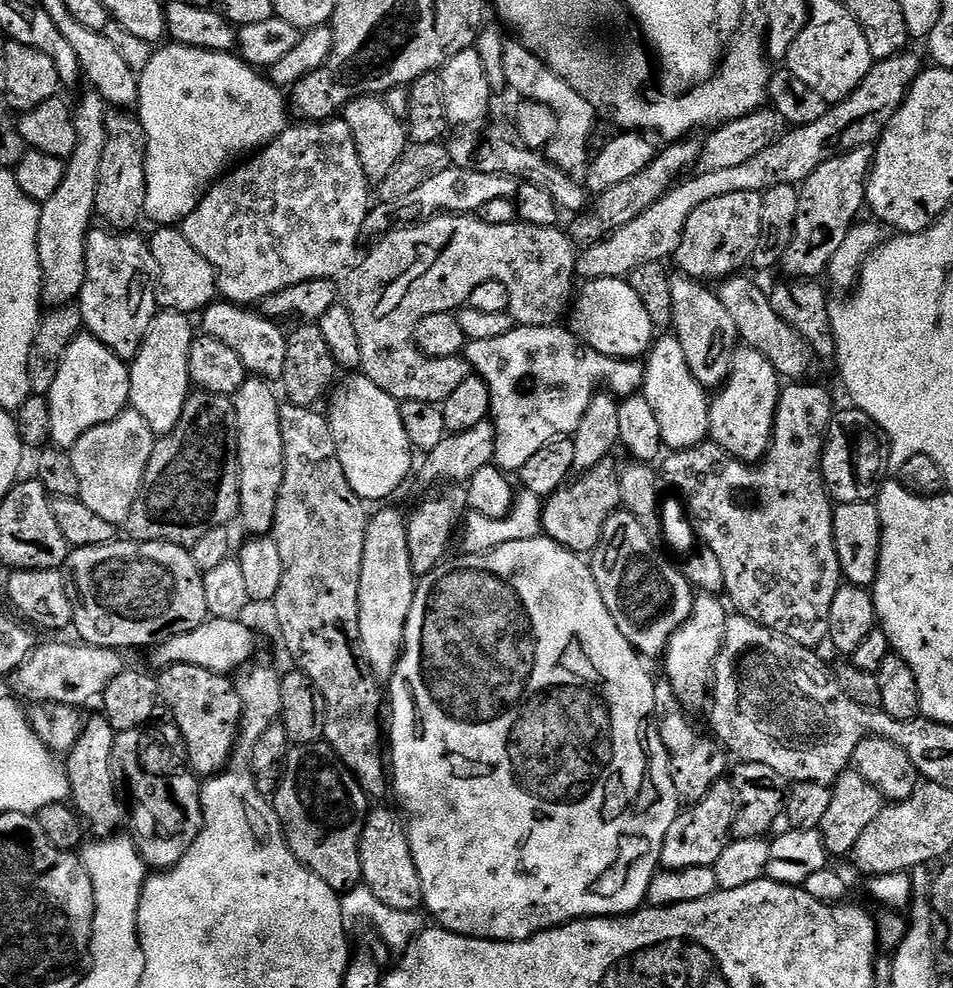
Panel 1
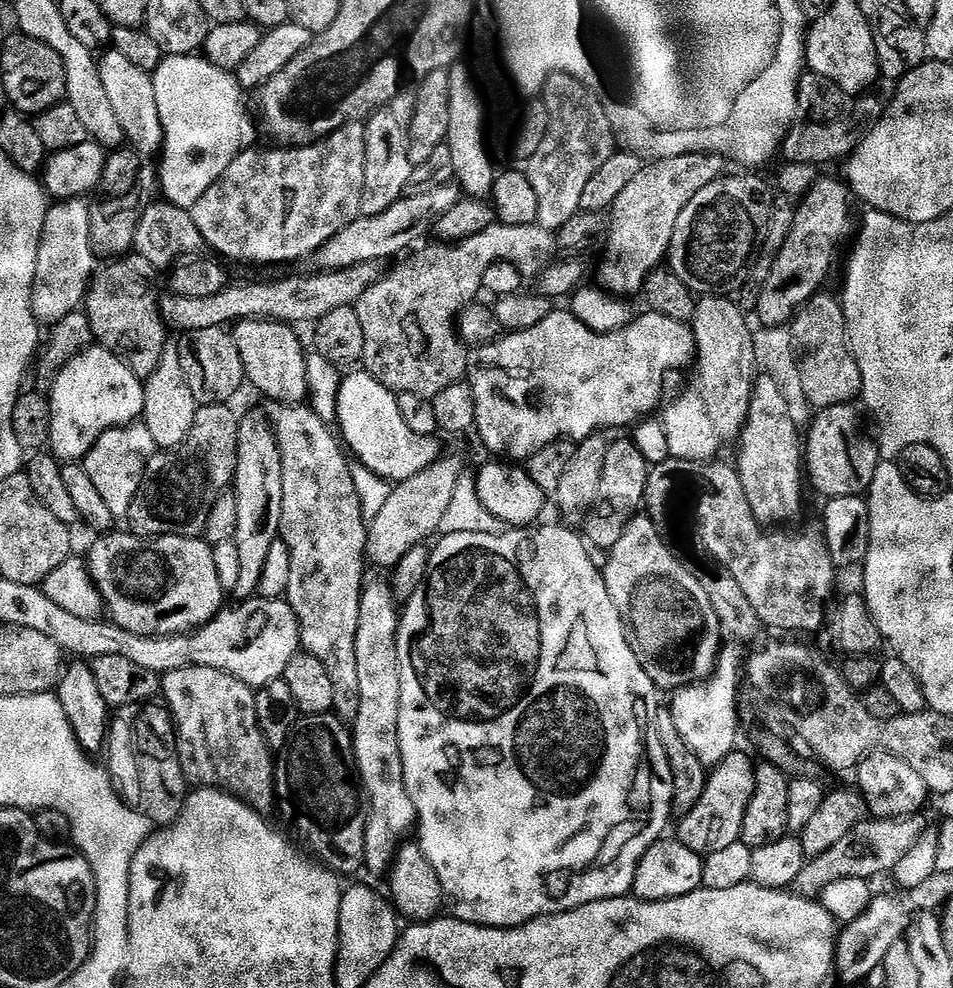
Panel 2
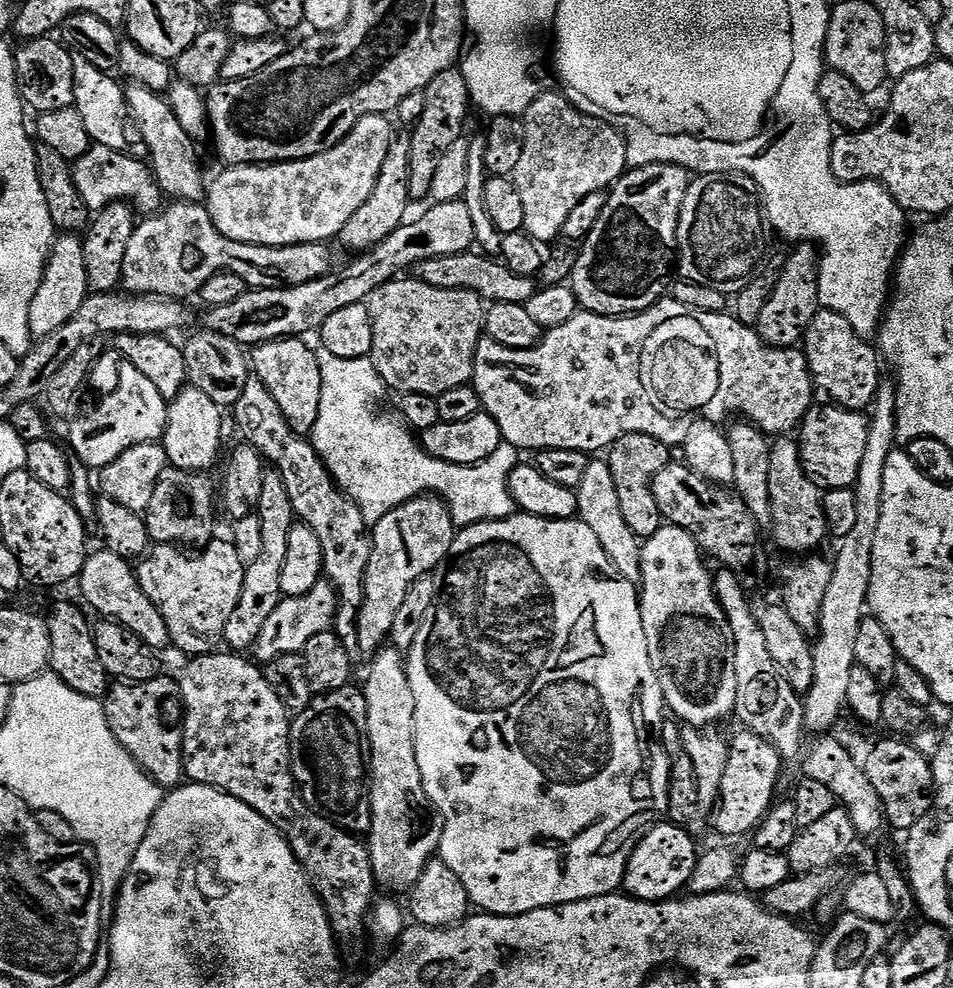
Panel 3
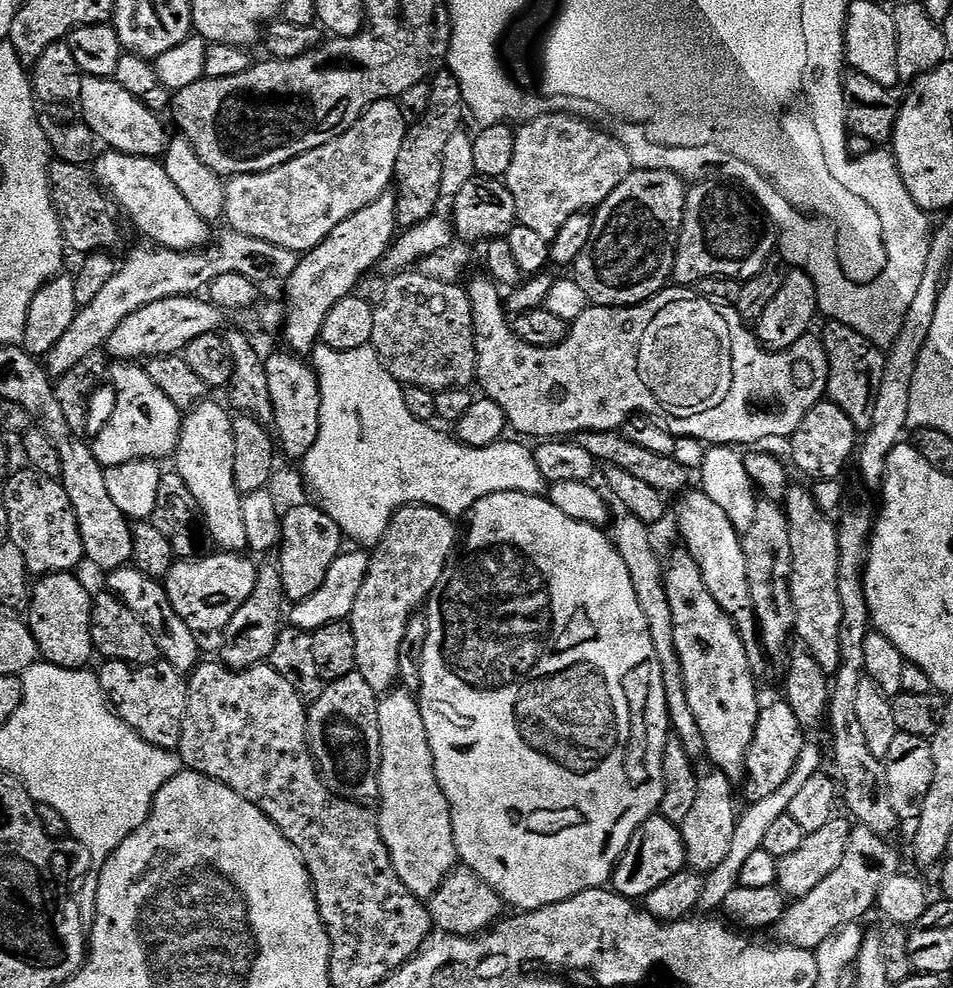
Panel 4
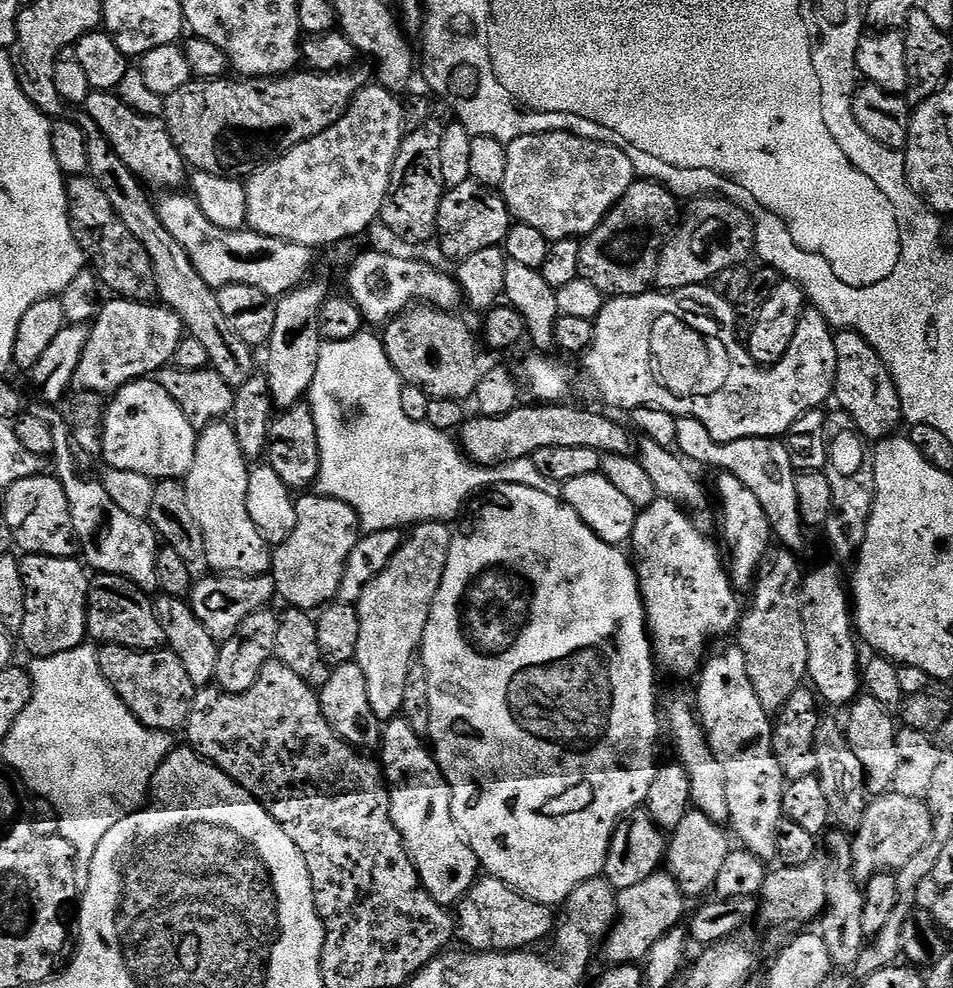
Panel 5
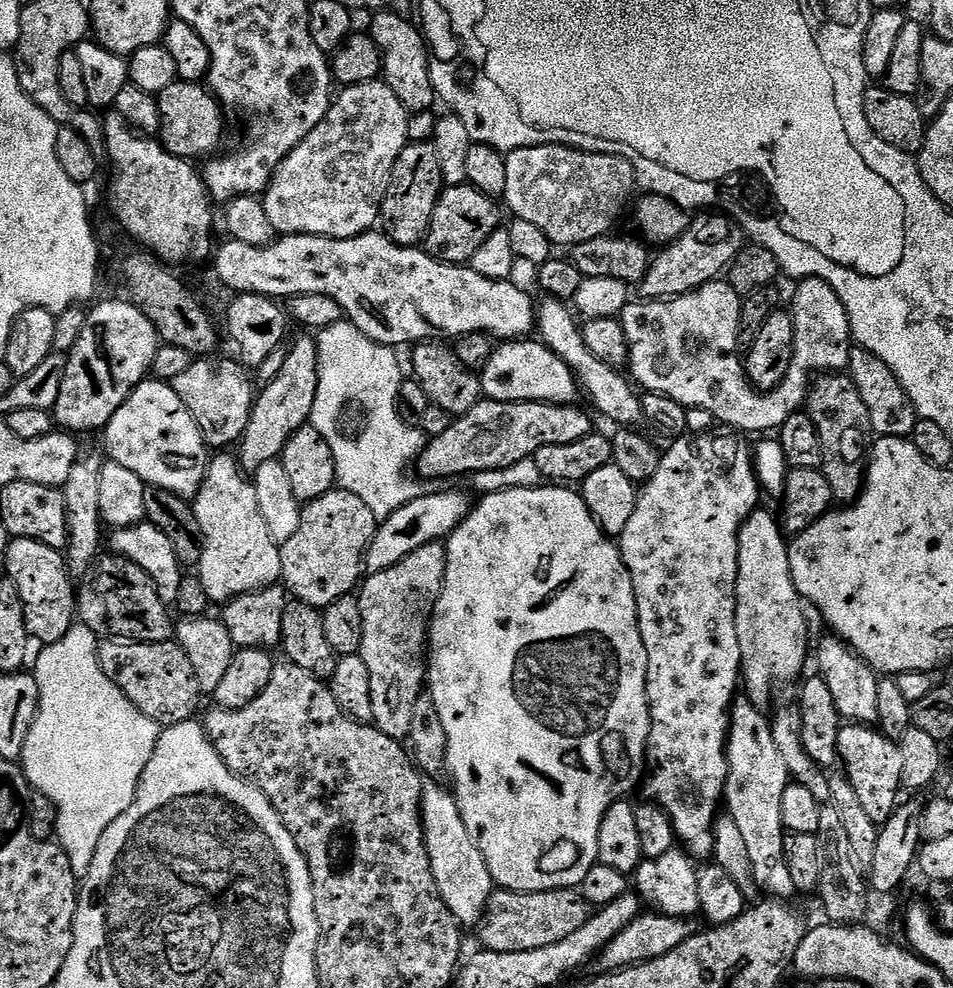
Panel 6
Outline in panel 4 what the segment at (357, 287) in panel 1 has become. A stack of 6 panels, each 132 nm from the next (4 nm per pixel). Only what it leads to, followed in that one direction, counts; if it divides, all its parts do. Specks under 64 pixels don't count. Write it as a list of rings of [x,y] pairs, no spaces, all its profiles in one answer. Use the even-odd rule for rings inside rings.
[[[420,270],[401,272],[387,283],[384,297],[374,307],[374,334],[370,345],[378,354],[380,365],[401,386],[412,385],[432,393],[445,392],[447,388],[468,388],[476,380],[476,335],[467,291],[456,284],[423,276]]]

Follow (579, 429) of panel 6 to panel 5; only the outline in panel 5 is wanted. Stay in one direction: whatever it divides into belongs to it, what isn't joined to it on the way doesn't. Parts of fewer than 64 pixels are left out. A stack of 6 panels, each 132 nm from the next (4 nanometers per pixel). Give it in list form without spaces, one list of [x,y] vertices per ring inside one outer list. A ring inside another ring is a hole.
[[[567,403],[540,404],[536,408],[518,406],[504,416],[477,415],[459,429],[458,440],[468,459],[483,466],[501,466],[512,460],[532,457],[546,446],[586,446],[609,456],[627,456],[633,451],[632,436],[616,420],[587,412],[584,408],[567,408]]]

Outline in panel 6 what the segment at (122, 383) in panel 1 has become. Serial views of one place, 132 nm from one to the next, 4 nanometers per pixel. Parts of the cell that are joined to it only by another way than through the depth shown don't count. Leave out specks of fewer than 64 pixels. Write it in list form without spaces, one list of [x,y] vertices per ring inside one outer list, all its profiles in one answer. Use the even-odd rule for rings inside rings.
[[[141,382],[133,388],[128,401],[103,429],[104,444],[112,455],[109,457],[126,466],[126,470],[134,470],[145,485],[185,498],[195,497],[210,463],[204,436],[171,383],[148,383]]]

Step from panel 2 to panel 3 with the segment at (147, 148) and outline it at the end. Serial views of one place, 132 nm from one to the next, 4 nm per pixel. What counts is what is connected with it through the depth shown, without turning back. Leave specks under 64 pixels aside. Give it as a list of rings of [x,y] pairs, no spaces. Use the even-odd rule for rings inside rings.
[[[129,83],[124,88],[124,97],[128,103],[128,115],[133,125],[140,124],[140,136],[144,139],[144,144],[148,147],[147,159],[150,161],[153,176],[156,177],[156,183],[160,185],[161,193],[165,197],[171,198],[176,202],[196,202],[205,195],[206,179],[200,173],[200,160],[196,157],[197,141],[193,140],[186,130],[182,130],[182,122],[172,113],[172,105],[161,93],[152,90],[146,90],[146,86],[138,86]]]

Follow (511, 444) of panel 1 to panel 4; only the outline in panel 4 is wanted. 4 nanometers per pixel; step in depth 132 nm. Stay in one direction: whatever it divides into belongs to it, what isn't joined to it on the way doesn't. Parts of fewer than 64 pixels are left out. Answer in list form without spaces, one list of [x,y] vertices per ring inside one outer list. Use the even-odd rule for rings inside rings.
[[[483,278],[467,285],[466,291],[470,298],[472,317],[474,318],[474,334],[476,335],[476,380],[484,387],[483,395],[492,400],[504,411],[505,421],[516,432],[524,436],[533,436],[533,441],[543,442],[553,438],[576,438],[585,432],[610,432],[623,429],[628,420],[640,414],[647,414],[653,421],[659,422],[674,437],[688,437],[699,440],[708,446],[741,446],[740,444],[756,444],[759,440],[776,440],[779,436],[790,438],[794,430],[798,430],[798,422],[810,414],[815,404],[825,399],[828,391],[828,355],[824,352],[824,345],[815,335],[803,336],[793,348],[784,352],[769,352],[761,348],[755,335],[740,321],[735,307],[720,308],[709,302],[698,302],[688,308],[692,317],[688,321],[680,320],[680,304],[676,301],[675,287],[669,286],[659,292],[652,300],[644,304],[636,304],[633,308],[598,308],[590,306],[586,311],[571,321],[565,340],[555,348],[535,348],[528,345],[515,335],[510,327],[509,317],[506,315],[505,305],[496,301],[495,279]]]

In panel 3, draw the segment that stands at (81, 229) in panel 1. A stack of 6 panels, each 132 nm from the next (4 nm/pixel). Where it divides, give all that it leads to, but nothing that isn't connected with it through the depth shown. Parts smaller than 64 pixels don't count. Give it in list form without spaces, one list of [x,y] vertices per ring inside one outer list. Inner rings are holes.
[[[64,234],[52,246],[52,254],[48,265],[44,267],[44,277],[30,302],[28,326],[30,334],[36,340],[46,338],[46,334],[54,334],[58,326],[66,326],[70,318],[74,318],[78,306],[89,296],[86,282],[86,258],[81,237],[76,234]]]

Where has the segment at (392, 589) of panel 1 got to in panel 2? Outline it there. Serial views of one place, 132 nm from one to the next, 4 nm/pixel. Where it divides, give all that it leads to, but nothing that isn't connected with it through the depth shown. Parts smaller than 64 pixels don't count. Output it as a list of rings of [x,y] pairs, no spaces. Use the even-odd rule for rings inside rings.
[[[380,580],[365,583],[360,599],[360,625],[356,639],[356,715],[351,725],[352,745],[360,783],[366,789],[368,829],[364,863],[367,871],[387,873],[401,844],[409,839],[408,831],[418,824],[416,807],[404,785],[402,754],[398,742],[398,714],[402,698],[397,636],[401,635],[398,601],[391,583]]]

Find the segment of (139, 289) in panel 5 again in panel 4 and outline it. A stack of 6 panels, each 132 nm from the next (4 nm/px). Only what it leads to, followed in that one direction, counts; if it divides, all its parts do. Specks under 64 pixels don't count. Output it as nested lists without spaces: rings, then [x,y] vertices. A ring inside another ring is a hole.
[[[53,159],[48,165],[50,198],[64,235],[64,243],[79,254],[112,250],[120,240],[120,228],[108,213],[109,201],[94,181],[89,169],[82,164],[71,164]]]

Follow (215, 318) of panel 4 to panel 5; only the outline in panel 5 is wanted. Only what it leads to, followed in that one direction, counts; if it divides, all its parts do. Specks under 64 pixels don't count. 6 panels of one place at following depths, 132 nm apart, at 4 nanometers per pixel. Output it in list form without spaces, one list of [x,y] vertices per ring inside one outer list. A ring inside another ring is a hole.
[[[112,298],[101,307],[91,325],[72,388],[80,392],[115,394],[133,380],[151,377],[171,365],[185,335],[184,323],[172,309],[156,302]]]

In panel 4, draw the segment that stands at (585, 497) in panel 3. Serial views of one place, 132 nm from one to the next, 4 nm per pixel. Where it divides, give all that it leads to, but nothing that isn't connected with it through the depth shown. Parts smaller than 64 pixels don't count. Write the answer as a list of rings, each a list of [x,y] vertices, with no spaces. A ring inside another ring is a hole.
[[[616,504],[614,508],[614,519],[611,521],[610,539],[616,552],[626,562],[626,570],[630,574],[630,582],[634,586],[634,594],[638,594],[638,602],[642,606],[642,614],[648,619],[650,638],[654,642],[654,650],[660,659],[662,674],[664,675],[664,689],[666,690],[666,702],[668,703],[668,719],[671,731],[675,739],[682,742],[682,746],[693,758],[703,757],[704,739],[702,730],[698,730],[698,722],[690,711],[690,702],[686,702],[686,690],[684,679],[680,673],[680,658],[676,655],[674,646],[674,632],[672,630],[672,611],[668,602],[668,595],[664,590],[665,565],[660,564],[660,556],[648,537],[649,527],[641,520],[634,518],[625,504]]]

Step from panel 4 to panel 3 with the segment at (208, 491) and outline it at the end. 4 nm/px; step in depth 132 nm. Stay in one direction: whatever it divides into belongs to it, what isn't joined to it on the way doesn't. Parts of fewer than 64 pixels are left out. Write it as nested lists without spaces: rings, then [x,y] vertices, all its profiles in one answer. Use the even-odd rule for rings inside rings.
[[[191,386],[182,389],[169,403],[168,421],[162,437],[169,465],[201,474],[214,467],[220,456],[220,439],[224,436],[224,420],[220,416],[223,416],[220,407],[210,402],[210,397],[202,394],[202,390]]]

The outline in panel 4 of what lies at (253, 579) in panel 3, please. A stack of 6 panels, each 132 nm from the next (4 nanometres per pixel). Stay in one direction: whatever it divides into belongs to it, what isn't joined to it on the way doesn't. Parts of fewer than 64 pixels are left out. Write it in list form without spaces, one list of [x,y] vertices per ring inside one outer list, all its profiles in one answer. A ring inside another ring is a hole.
[[[279,563],[260,564],[254,590],[242,606],[238,606],[238,614],[230,618],[228,627],[222,633],[224,645],[220,648],[219,659],[233,672],[243,672],[245,668],[253,668],[255,664],[265,663],[271,657],[274,646],[278,642],[282,625],[280,615],[286,612],[286,599],[283,592],[282,574]]]

